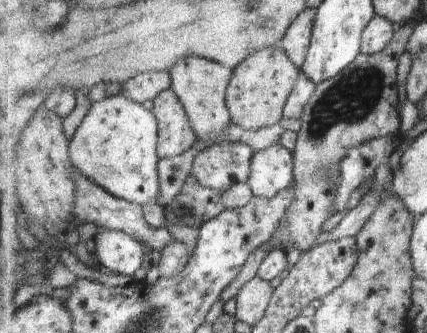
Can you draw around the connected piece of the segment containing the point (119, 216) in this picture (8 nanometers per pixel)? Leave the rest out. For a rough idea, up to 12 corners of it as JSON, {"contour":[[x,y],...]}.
{"contour":[[75,169],[73,216],[164,253],[173,234]]}

